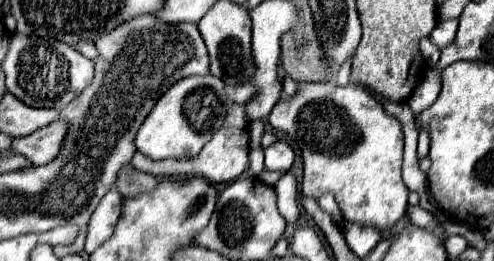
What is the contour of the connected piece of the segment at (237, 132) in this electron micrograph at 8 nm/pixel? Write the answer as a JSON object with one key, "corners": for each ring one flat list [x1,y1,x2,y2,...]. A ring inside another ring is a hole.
{"corners":[[232,104,228,110,228,116,224,120,224,126,212,136,212,140,202,148,202,152,192,158,192,160,162,160,162,162,154,162,148,160,144,154,136,152,132,156,130,166,138,172,146,172,152,174,156,178,168,180,168,178,176,178,176,170,178,170,178,180,190,178,190,176,200,176,206,178,212,184,222,184,222,182,232,182,236,180,248,166,248,122,244,120,244,110,240,104]]}

